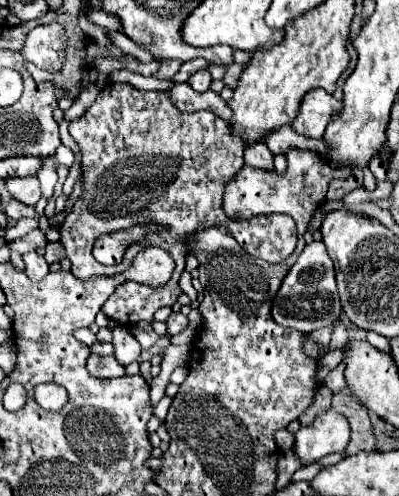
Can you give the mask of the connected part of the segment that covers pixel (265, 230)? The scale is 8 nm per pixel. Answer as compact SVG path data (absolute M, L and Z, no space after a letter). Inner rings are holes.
M108 82L102 88L102 92L98 94L96 102L80 118L70 122L70 134L80 146L82 176L84 176L84 192L60 228L60 236L62 236L60 242L64 244L68 260L72 262L70 272L80 280L88 280L94 276L122 274L130 266L134 256L146 246L162 246L164 250L168 250L168 254L172 254L172 258L176 262L176 270L174 270L172 278L162 288L142 286L138 282L124 282L122 298L110 298L104 304L102 310L106 312L106 316L120 322L120 326L134 326L144 320L152 322L152 316L158 308L172 306L176 302L176 298L182 292L178 286L178 280L184 270L184 262L186 262L186 254L188 254L188 248L184 242L184 238L188 234L210 228L214 224L222 224L222 226L226 224L226 228L240 242L240 246L244 246L244 250L256 258L276 264L276 262L284 262L294 252L296 224L286 214L260 214L260 216L248 218L248 220L230 220L226 216L226 212L222 210L224 186L244 166L244 144L238 136L234 136L230 132L228 122L224 122L222 118L216 118L216 114L212 114L212 112L186 114L186 112L180 112L170 102L168 94L164 94L164 92L162 94L160 92L140 92L140 90L132 88L130 84ZM152 220L166 224L168 230L160 232L160 234L150 234L142 242L132 244L126 250L124 260L118 266L102 266L100 262L96 262L92 258L92 246L102 234L110 234L114 230L124 230L134 224L144 224L144 222L152 222Z

